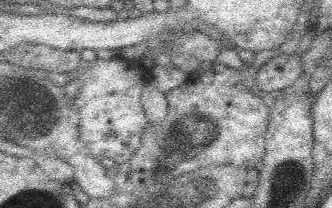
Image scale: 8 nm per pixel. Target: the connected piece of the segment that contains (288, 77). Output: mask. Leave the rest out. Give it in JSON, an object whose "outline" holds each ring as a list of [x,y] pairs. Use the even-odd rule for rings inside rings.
{"outline":[[[281,54],[255,71],[255,82],[252,86],[258,87],[260,91],[279,94],[295,88],[302,76],[302,69],[301,57]]]}

